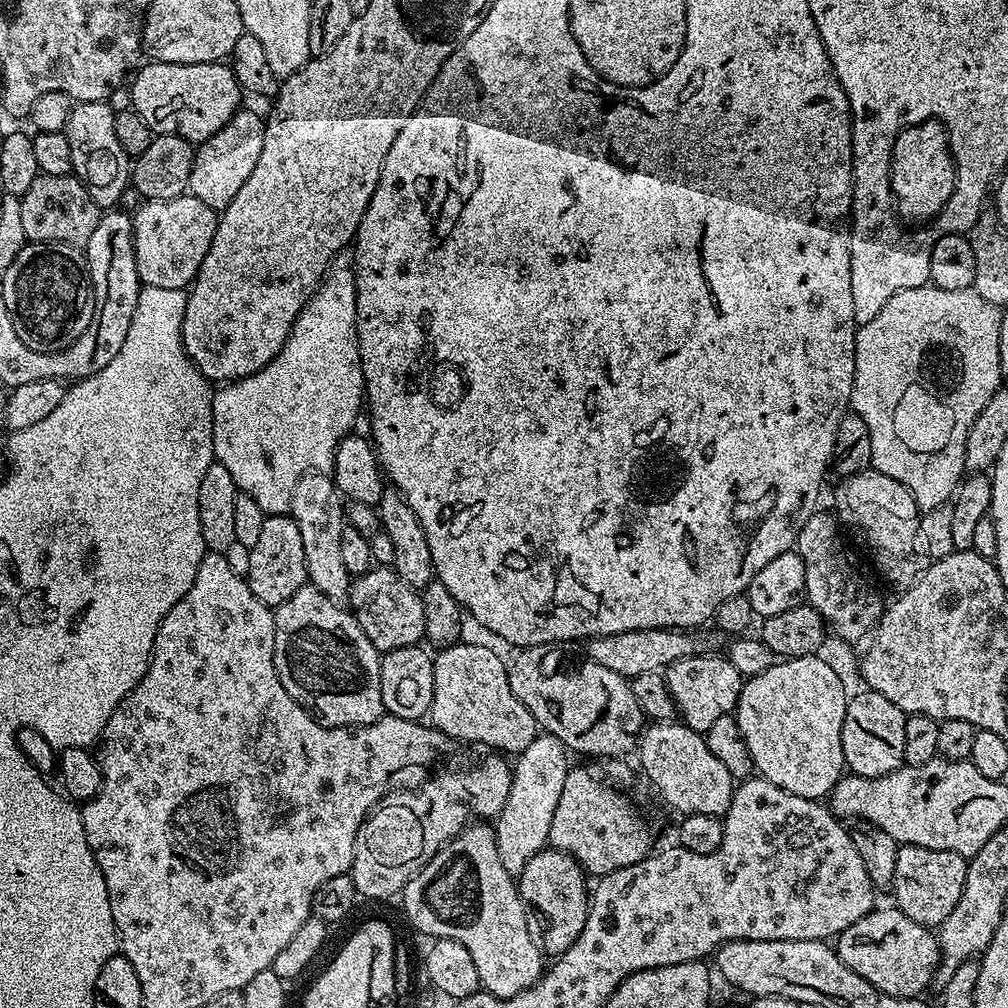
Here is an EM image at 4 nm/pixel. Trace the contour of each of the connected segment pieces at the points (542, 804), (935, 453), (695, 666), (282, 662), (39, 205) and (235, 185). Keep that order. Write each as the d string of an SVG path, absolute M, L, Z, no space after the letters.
M538 734L534 742L515 757L510 794L506 806L494 820L498 858L502 858L502 866L506 866L513 878L519 877L526 862L530 862L534 854L544 851L548 844L550 822L554 822L554 810L558 807L558 798L570 767L568 759L570 753L564 743L547 734Z
M925 286L902 290L898 294L894 294L894 298L890 298L890 302L886 302L886 306L882 306L882 310L878 310L875 318L870 318L870 322L857 327L851 411L857 412L862 418L862 422L866 422L866 430L870 430L871 467L875 471L886 474L886 478L894 478L894 482L902 482L902 486L906 486L906 490L910 490L921 513L934 510L953 499L956 489L959 488L961 480L966 475L964 467L966 434L970 434L970 426L974 426L974 418L978 418L978 414L982 414L982 406L986 406L986 402L990 402L992 395L1002 386L1000 313L1001 309L997 305L986 302L986 298L982 298L982 294L978 294L973 287L966 290L942 290L935 286Z
M724 654L683 656L664 672L664 680L676 703L679 719L687 728L701 734L708 732L718 718L735 713L745 679L738 666L734 666L734 662L730 662Z
M307 583L301 586L298 594L294 594L294 598L286 598L286 602L282 602L280 607L275 609L274 615L276 618L274 666L278 670L278 678L282 682L282 686L286 686L286 694L290 694L290 698L294 698L294 702L298 702L303 708L308 709L313 716L333 728L358 728L362 724L372 724L385 715L384 703L382 702L382 685L378 683L378 670L380 669L382 654L374 646L374 642L370 642L370 638L366 638L362 626L358 626L355 616L343 603L326 598L326 594L322 594L322 590L318 590L313 584Z
M70 176L36 177L34 186L20 197L22 206L22 230L25 241L62 242L63 244L87 245L94 226L99 222L102 209L90 198L84 183Z
M241 110L203 144L195 149L192 157L192 169L190 170L190 182L188 192L198 202L206 202L206 206L222 210L238 194L239 188L250 178L254 165L262 154L262 142L264 141L265 117L256 112Z

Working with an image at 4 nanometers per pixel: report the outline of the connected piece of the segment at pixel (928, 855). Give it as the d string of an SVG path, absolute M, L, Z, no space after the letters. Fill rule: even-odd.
M902 844L898 850L898 863L894 866L894 882L890 889L891 895L896 895L895 907L899 908L906 918L914 918L914 922L924 925L932 930L941 924L958 906L958 898L962 898L962 886L966 886L966 870L968 860L950 850L930 850L926 846L914 846L913 844Z

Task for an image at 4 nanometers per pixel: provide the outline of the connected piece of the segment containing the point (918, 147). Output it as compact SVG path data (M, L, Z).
M939 120L907 125L892 144L891 188L897 215L907 223L931 221L944 208L956 185L956 168L948 150L948 135Z

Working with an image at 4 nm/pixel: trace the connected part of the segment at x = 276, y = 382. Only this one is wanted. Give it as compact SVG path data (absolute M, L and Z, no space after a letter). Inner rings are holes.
M345 250L339 252L339 254L333 258L328 267L327 274L320 279L320 285L316 288L316 293L306 302L306 306L298 314L298 318L294 322L294 326L290 330L290 334L286 338L286 342L282 346L282 350L278 350L278 354L268 363L262 370L258 370L254 374L250 374L246 378L241 380L233 380L225 383L223 386L217 387L212 394L212 454L215 463L226 466L226 470L230 470L230 478L234 478L237 489L246 494L250 494L250 498L254 498L254 502L258 502L258 506L262 506L265 516L282 516L285 515L291 509L292 499L294 498L294 486L298 486L298 478L302 478L306 474L311 472L322 472L325 474L331 473L332 467L334 466L334 454L336 453L336 447L339 446L341 438L349 435L353 431L352 428L356 424L356 419L359 418L360 412L362 416L362 409L365 407L366 397L364 394L364 375L362 374L362 362L360 361L360 351L358 350L358 330L356 329L356 270L354 267L354 256L351 251Z

